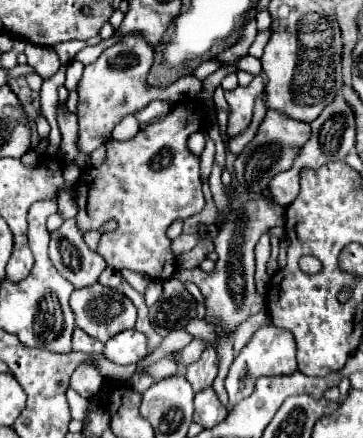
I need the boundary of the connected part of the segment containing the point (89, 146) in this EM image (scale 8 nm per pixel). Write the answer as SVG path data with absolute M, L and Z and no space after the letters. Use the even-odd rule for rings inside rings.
M136 32L136 34L124 34L122 40L106 48L94 64L84 66L84 76L78 88L78 124L80 124L78 146L82 152L88 154L94 152L110 138L110 132L126 114L134 114L152 100L166 100L170 104L176 104L180 100L190 100L200 94L202 82L196 76L182 76L168 88L148 88L146 76L152 62L154 62L152 46L146 44L146 38Z

